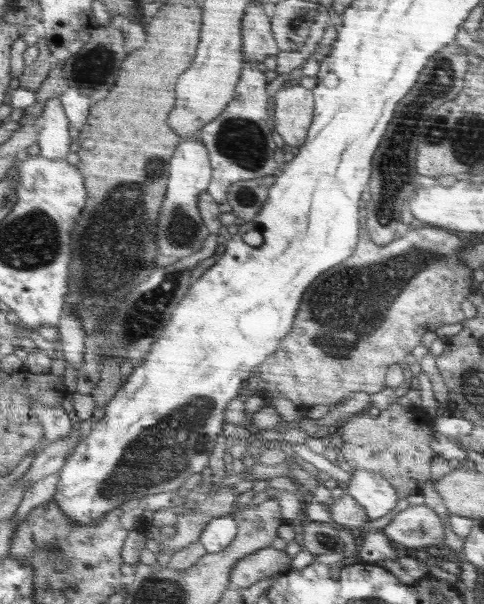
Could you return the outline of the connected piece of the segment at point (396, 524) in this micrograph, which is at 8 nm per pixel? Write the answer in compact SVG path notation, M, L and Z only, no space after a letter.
M426 504L400 511L383 531L391 541L418 550L422 550L422 546L440 546L444 540L442 522Z

